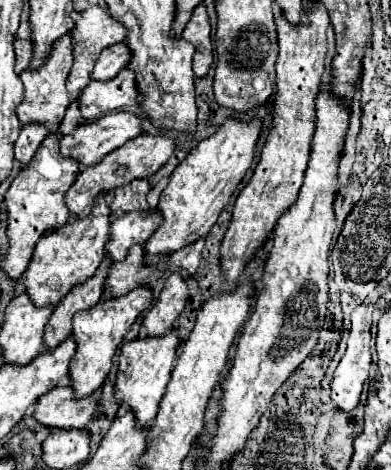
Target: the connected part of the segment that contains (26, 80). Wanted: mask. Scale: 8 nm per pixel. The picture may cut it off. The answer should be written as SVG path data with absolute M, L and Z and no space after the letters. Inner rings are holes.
M66 32L62 38L58 38L58 42L54 42L54 48L50 50L50 56L44 60L44 64L40 68L32 68L32 70L24 70L20 74L22 84L24 84L24 98L20 102L20 106L16 108L16 114L20 116L20 120L24 124L28 122L42 122L42 124L50 124L50 130L54 130L62 118L64 112L70 104L70 96L66 92L66 76L72 68L74 56L72 56L72 32Z

